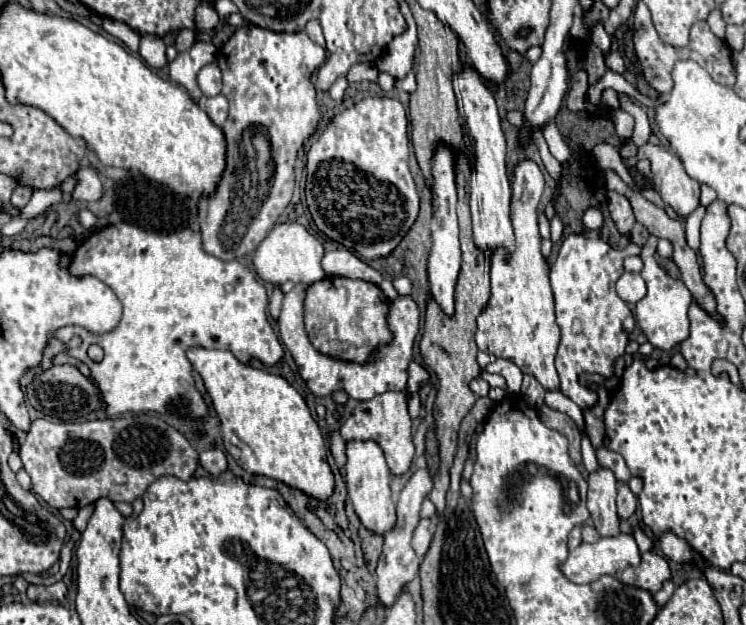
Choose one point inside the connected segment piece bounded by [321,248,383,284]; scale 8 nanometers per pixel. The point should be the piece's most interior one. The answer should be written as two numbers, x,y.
341,262

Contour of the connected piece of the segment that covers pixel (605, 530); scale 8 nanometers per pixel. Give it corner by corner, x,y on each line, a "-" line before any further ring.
597,468
589,474
589,494
587,508
591,512
593,524
601,536
617,536
619,534
619,516
615,510
617,496
617,480
609,468

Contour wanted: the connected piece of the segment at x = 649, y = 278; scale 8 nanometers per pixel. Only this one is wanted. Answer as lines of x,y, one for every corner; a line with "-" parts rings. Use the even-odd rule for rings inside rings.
649,238
647,244
643,246
641,260
643,260
643,270
641,278
647,284
647,296
637,302
635,306
635,320
637,326
645,332
647,340
659,348
659,350
671,350
679,346
687,336
689,336
689,306
693,302
693,296
689,296
689,290
685,288
683,280
671,278
657,262
655,262
655,250
657,250
657,238

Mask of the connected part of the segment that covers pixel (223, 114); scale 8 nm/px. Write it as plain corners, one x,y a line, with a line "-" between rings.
221,94
207,98
207,102
205,102
205,112
215,126
223,126
225,118
227,118
227,108
229,108
229,104
227,104
225,96
221,96

